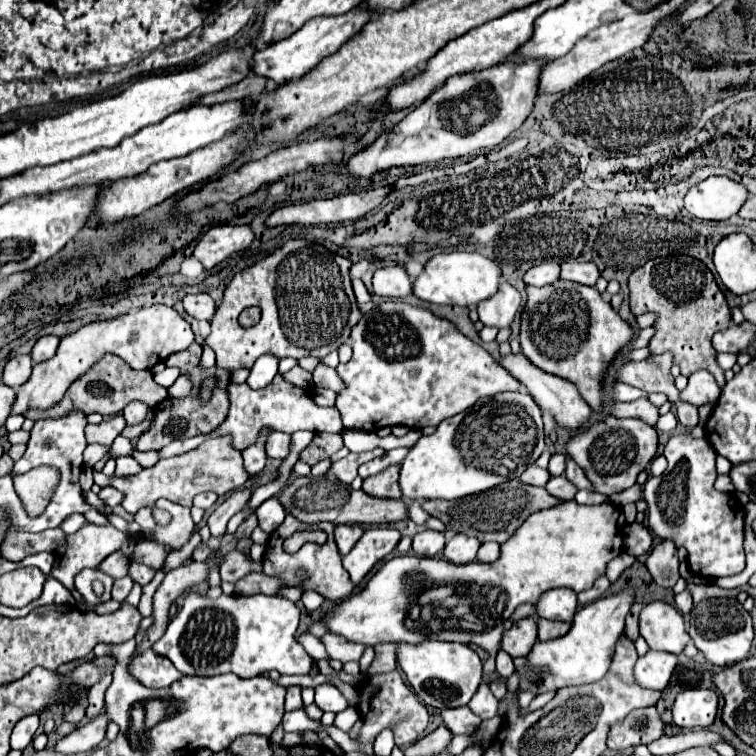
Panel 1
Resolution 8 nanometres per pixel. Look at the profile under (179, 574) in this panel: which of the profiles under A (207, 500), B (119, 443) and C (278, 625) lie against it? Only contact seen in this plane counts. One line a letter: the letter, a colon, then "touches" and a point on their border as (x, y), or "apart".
A: apart
B: apart
C: touches (163, 634)

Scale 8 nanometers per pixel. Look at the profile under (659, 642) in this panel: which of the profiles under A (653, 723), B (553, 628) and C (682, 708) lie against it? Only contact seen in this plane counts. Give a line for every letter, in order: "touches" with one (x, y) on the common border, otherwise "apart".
A: apart
B: apart
C: apart

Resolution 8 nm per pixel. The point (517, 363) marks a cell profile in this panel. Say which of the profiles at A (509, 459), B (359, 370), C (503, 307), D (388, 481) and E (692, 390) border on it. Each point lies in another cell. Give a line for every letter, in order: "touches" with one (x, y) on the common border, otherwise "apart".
A: touches (534, 401)
B: touches (512, 375)
C: apart
D: apart
E: apart

